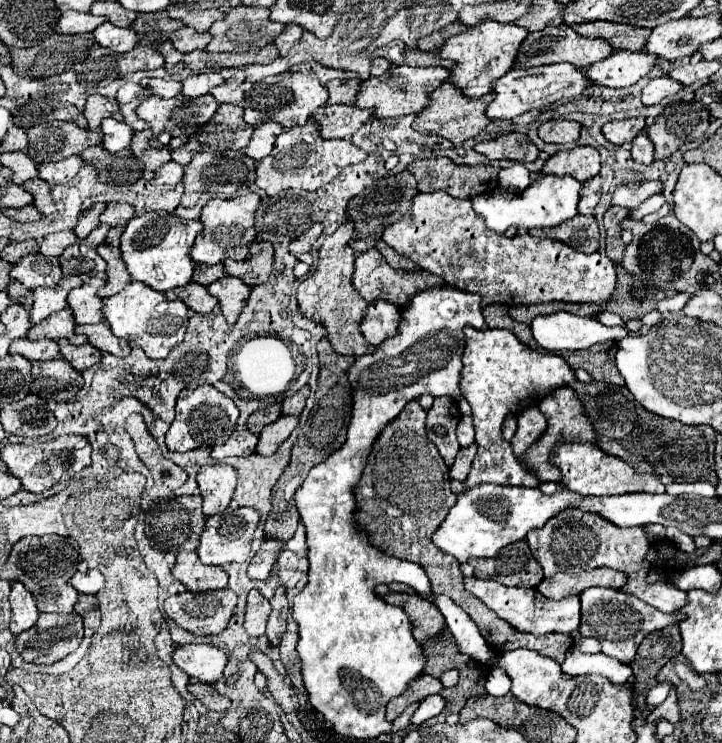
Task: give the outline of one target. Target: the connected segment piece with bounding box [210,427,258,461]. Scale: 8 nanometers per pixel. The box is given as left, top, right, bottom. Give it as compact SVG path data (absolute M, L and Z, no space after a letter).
M244 427L244 429L234 431L224 445L214 447L210 455L212 455L214 459L218 459L218 461L222 461L222 459L226 459L226 457L230 457L230 455L248 457L248 455L254 453L256 445L258 445L258 435L254 435L252 431L248 431L248 429Z

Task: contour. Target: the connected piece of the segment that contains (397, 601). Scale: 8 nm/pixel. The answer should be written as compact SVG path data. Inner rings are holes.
M388 593L384 595L384 599L392 605L402 607L408 613L410 623L414 625L414 637L420 645L436 639L446 629L446 621L440 609L432 601L422 599L420 595Z

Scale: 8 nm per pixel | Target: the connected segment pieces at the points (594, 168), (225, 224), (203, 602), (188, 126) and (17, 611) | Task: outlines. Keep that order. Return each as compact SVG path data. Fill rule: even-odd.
M578 145L570 151L560 151L560 153L552 155L546 161L546 165L542 167L542 173L572 175L578 181L584 181L584 179L600 173L600 155L594 147Z
M256 193L236 197L236 199L210 199L202 209L200 221L204 223L202 233L196 237L192 247L192 259L196 263L216 265L224 259L244 259L250 253L250 247L256 239L254 213L260 207L260 197Z
M230 589L192 593L184 591L164 601L166 615L194 635L218 635L226 629L236 607L236 593Z
M206 93L206 95L202 95L202 97L196 97L196 99L188 99L188 97L184 97L184 95L176 95L176 97L170 97L170 99L162 99L162 97L158 97L158 95L152 95L152 97L148 97L148 99L136 109L136 113L138 113L144 121L148 121L150 127L152 127L152 139L150 139L150 145L152 145L152 147L156 147L156 149L162 147L162 143L158 141L158 137L160 137L160 133L166 131L166 133L172 135L172 139L170 139L170 143L168 143L168 149L178 149L178 147L182 147L184 143L188 143L188 139L192 137L192 133L196 133L202 125L206 125L206 123L216 115L218 107L220 107L220 103L218 103L210 93Z
M14 583L10 591L10 605L12 605L10 631L14 635L20 635L22 631L34 627L38 619L38 609L36 609L32 593L22 583Z

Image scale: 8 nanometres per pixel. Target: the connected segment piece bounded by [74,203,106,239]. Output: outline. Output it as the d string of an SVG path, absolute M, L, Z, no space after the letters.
M96 203L96 205L90 207L88 211L84 211L84 213L80 215L80 221L78 221L74 233L76 233L80 239L88 237L88 233L100 225L100 215L102 215L104 209L106 209L106 203Z

